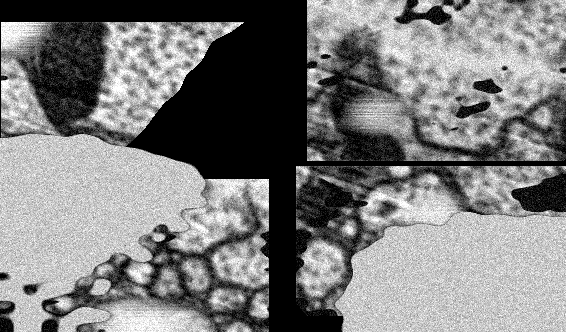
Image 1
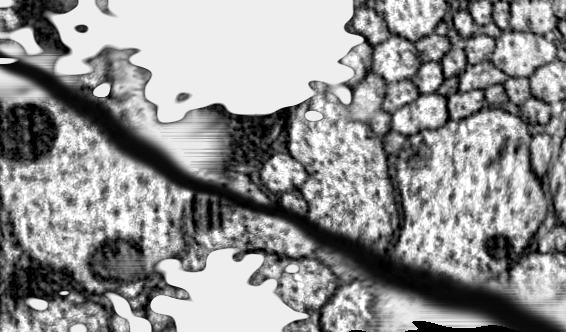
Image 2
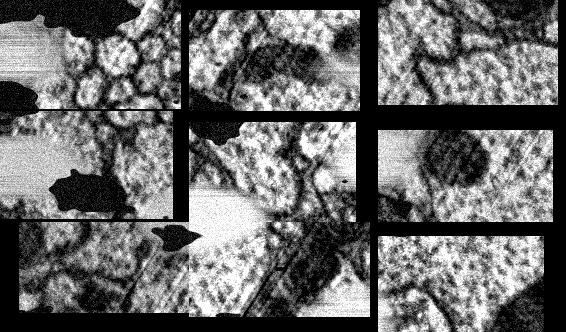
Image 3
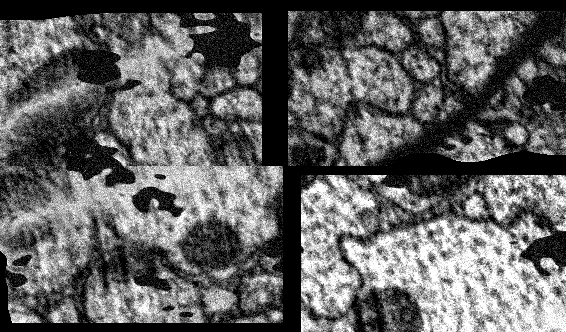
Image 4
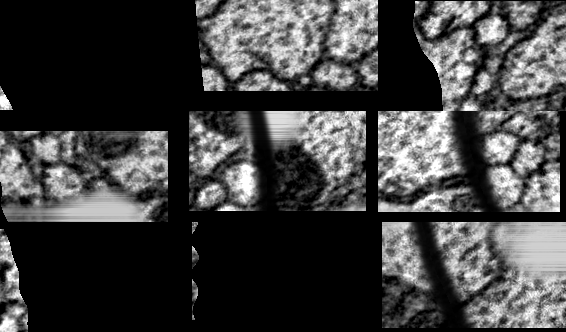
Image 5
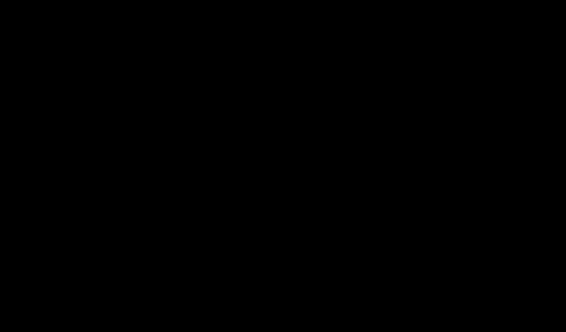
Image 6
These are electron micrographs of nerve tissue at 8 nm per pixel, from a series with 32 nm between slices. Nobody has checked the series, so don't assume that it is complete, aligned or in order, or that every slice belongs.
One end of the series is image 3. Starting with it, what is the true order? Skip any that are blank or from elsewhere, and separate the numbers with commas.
3, 5, 2, 1, 4

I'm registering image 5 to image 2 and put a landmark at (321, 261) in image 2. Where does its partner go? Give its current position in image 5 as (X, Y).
(318, 66)

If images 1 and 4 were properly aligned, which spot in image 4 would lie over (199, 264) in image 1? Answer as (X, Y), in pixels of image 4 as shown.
(417, 110)

